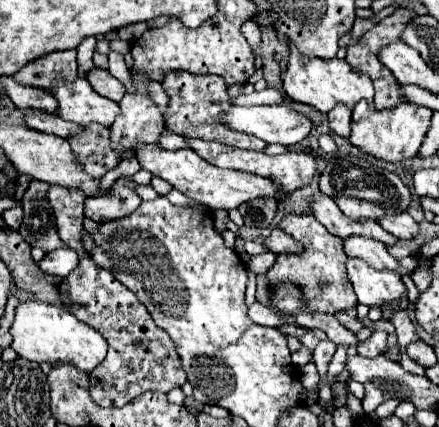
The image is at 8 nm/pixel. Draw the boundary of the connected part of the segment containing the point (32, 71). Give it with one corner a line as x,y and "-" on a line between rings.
57,50
57,52
45,54
37,60
27,62
17,72
17,80
21,80
21,84
45,88
45,90
49,90
49,84
55,78
65,78
65,80
77,78
75,50

